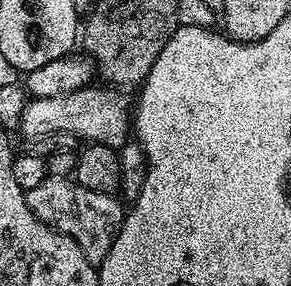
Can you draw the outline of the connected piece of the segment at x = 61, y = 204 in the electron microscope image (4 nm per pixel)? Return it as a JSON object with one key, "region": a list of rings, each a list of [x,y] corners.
{"region":[[[46,177],[42,184],[38,184],[38,188],[27,191],[26,197],[30,212],[34,212],[37,220],[70,236],[70,240],[82,248],[86,260],[90,260],[95,267],[99,267],[110,252],[120,225],[124,223],[126,210],[119,197],[82,188],[71,177]]]}

